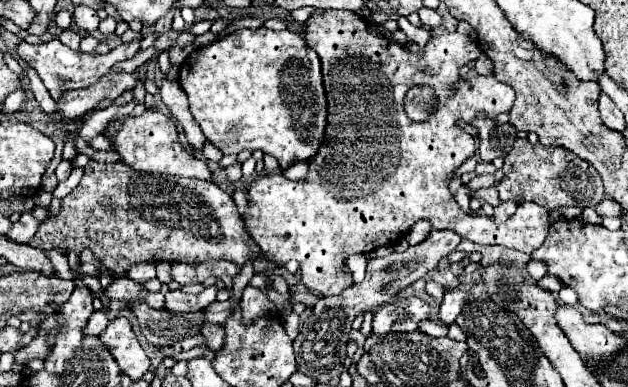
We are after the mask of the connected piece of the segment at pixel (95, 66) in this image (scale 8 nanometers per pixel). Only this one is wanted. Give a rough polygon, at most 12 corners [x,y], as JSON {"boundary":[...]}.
{"boundary":[[59,39],[17,45],[55,101],[93,85],[133,57],[141,39],[107,55],[73,51]]}

